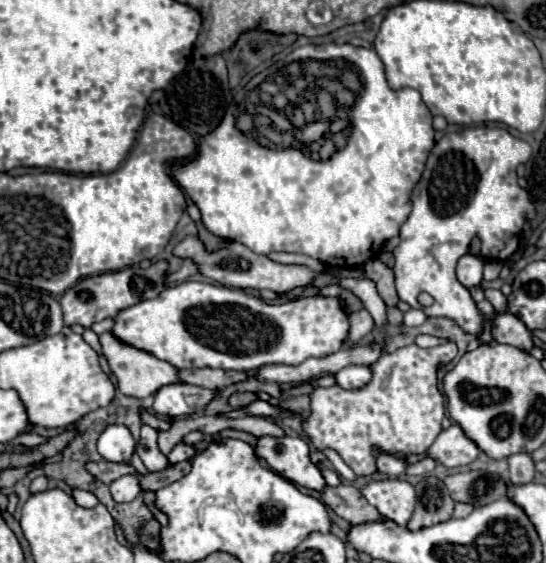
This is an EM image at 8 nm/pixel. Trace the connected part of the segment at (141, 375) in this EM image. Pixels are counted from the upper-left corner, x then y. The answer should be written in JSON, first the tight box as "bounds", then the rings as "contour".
{"bounds":[100,332,182,398],"contour":[[[110,332],[102,334],[100,336],[100,342],[102,342],[102,350],[104,350],[104,356],[108,358],[108,364],[112,368],[112,372],[116,374],[118,378],[118,386],[120,386],[120,392],[126,394],[126,396],[134,396],[134,398],[146,398],[146,396],[152,396],[156,394],[162,386],[166,384],[178,384],[182,382],[178,378],[178,368],[170,366],[170,362],[162,362],[158,358],[154,358],[152,354],[148,352],[142,352],[138,348],[132,348],[128,344],[122,344],[120,340],[116,340]]]}

